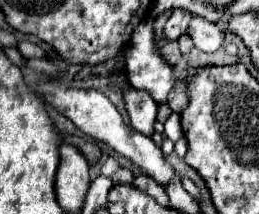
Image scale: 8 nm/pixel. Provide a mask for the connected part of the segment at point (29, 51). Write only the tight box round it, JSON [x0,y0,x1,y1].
[17,41,47,59]

